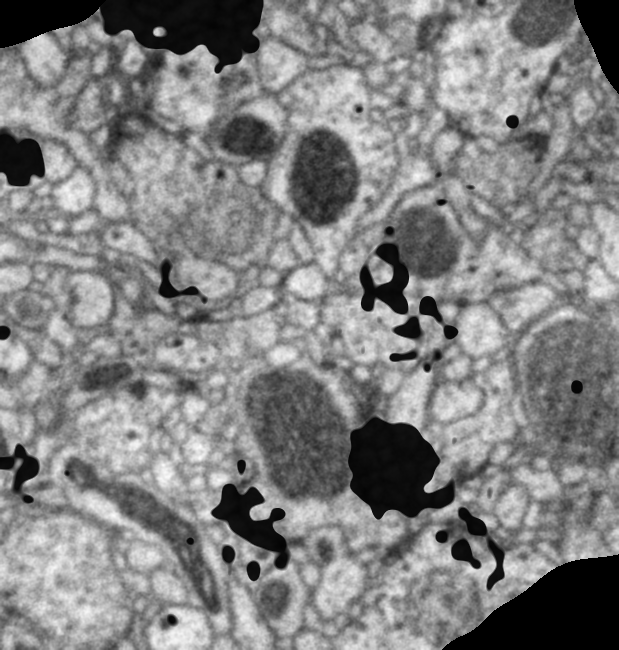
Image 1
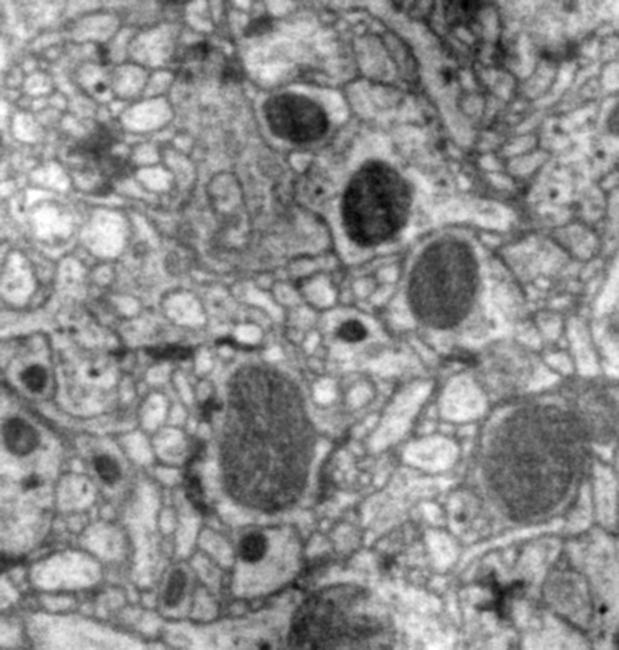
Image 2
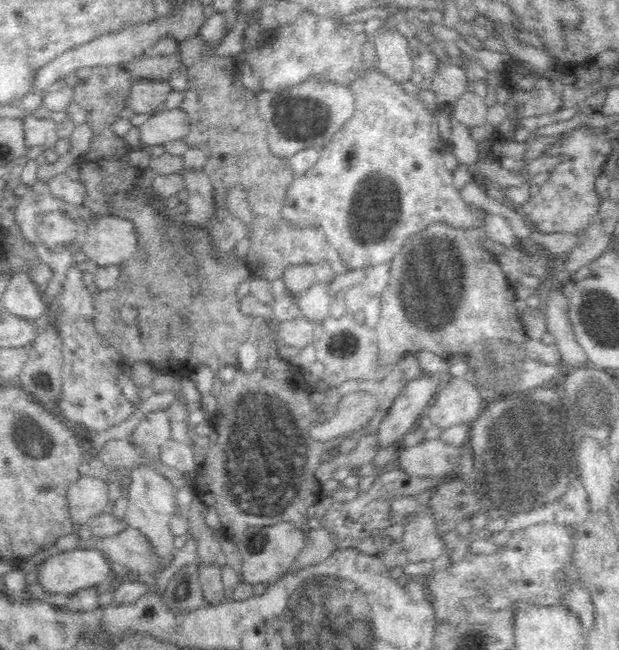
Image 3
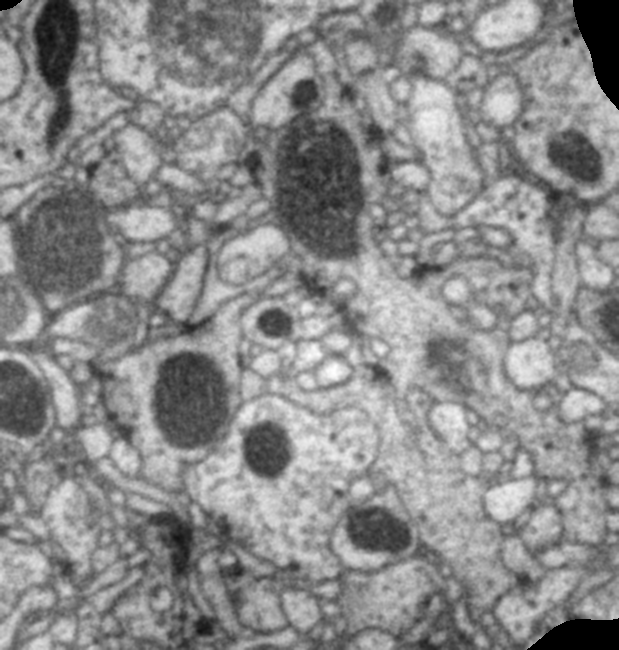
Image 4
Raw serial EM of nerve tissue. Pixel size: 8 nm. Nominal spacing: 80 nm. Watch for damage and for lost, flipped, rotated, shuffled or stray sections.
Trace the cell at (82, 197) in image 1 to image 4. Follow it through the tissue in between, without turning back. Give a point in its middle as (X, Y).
(503, 501)

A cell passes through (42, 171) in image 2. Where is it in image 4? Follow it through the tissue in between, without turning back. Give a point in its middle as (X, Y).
(575, 404)

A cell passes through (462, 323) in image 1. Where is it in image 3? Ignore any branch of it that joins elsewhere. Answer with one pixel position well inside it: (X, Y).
(457, 403)

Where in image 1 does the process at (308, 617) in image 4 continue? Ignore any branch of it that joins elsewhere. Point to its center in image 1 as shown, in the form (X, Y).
(279, 65)

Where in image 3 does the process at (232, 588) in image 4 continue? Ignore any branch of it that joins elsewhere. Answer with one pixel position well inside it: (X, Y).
(423, 63)

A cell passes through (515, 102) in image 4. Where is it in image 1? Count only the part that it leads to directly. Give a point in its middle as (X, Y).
(144, 558)

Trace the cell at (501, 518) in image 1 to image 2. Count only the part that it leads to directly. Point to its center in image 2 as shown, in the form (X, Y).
(442, 549)

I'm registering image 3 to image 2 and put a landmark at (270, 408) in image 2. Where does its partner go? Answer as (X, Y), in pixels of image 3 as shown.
(266, 424)

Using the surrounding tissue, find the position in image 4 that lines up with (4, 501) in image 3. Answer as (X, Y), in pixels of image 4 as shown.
(582, 81)

